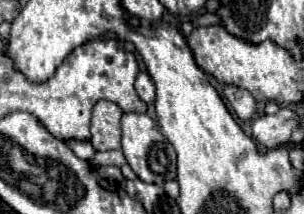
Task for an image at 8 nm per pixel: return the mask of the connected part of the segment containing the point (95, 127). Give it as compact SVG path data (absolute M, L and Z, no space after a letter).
M109 100L95 104L91 116L91 144L95 150L121 148L121 116L123 110Z

